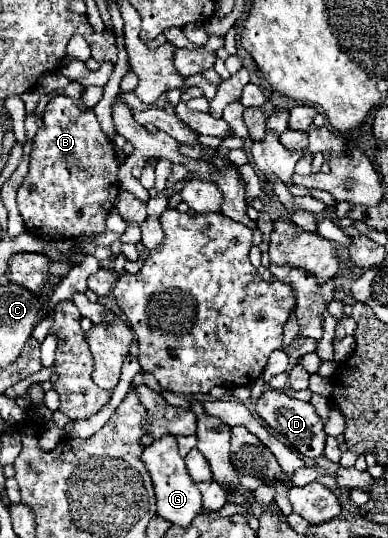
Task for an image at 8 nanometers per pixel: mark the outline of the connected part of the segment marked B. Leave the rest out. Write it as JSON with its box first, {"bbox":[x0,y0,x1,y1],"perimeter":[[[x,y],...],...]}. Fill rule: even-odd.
{"bbox":[17,95,119,241],"perimeter":[[[55,95],[35,135],[29,173],[17,189],[25,227],[45,241],[103,233],[105,217],[119,195],[119,163],[113,141],[103,133],[93,111],[81,111],[71,97]]]}

